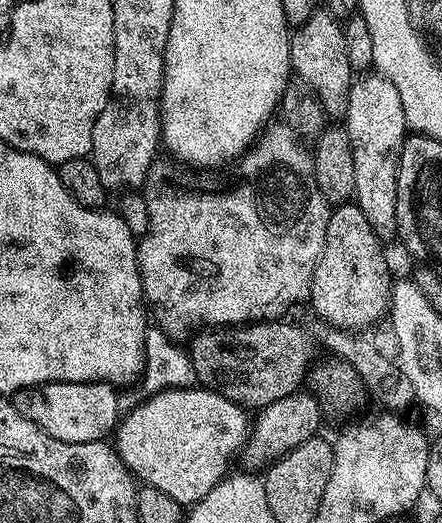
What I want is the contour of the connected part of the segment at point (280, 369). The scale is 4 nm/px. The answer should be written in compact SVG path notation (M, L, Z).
M286 319L203 328L189 338L188 346L197 384L224 395L247 411L261 411L276 403L276 399L284 399L284 395L303 388L312 358L311 342L303 330L302 333Z

